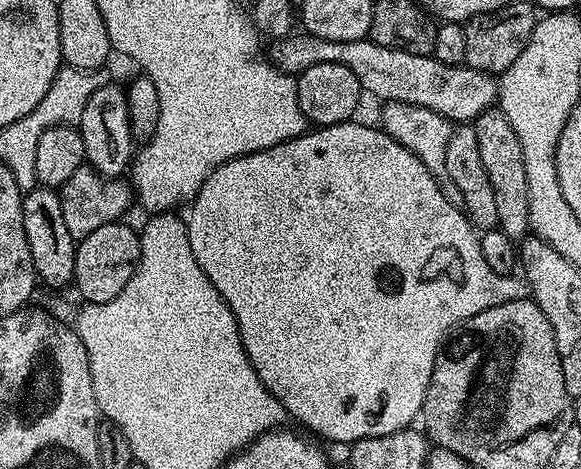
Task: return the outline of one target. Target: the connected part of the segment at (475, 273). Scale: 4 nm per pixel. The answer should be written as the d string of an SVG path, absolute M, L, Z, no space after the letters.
M356 121L334 123L328 127L316 126L314 129L311 129L311 132L308 130L306 133L300 134L297 138L285 141L281 145L273 145L264 151L249 153L248 155L242 155L236 159L229 160L225 165L221 165L217 168L214 173L203 182L201 189L196 193L195 198L192 199L189 204L189 210L191 210L191 212L186 212L185 215L187 232L189 233L189 245L193 249L193 257L197 257L197 265L201 265L205 277L209 277L209 281L213 281L217 293L221 293L221 297L229 305L231 312L235 314L237 329L241 333L243 348L247 354L247 359L253 365L253 369L257 373L257 377L261 377L265 389L269 389L269 393L273 397L277 397L277 401L290 418L292 415L301 426L308 427L308 429L312 431L312 433L310 432L312 436L320 435L320 437L315 437L318 437L320 440L328 439L328 444L331 445L336 443L346 443L350 445L365 437L381 437L382 435L397 433L398 431L410 428L412 424L414 424L411 422L413 422L414 419L416 422L416 420L420 418L423 410L423 402L425 401L425 393L429 389L429 381L433 377L435 358L448 336L469 317L473 317L485 309L493 309L497 305L505 305L509 301L528 298L529 295L529 288L522 278L516 277L514 274L502 275L501 273L493 273L493 269L489 269L489 265L485 261L484 255L481 253L481 245L479 244L480 232L476 230L471 220L468 219L467 212L464 211L463 208L453 205L453 201L449 201L449 197L445 197L445 193L441 193L439 182L433 177L433 173L429 173L429 169L425 169L423 162L418 159L412 151L405 149L405 145L393 141L393 137L389 137L387 132L380 129L378 126L375 126L376 128L366 127L363 123L355 122Z

